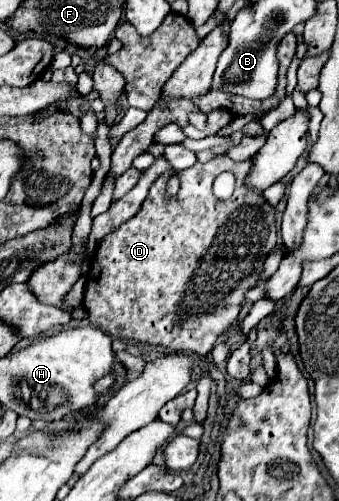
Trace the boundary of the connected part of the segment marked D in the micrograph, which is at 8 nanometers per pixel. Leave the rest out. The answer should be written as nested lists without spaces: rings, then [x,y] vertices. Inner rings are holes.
[[[215,156],[205,164],[197,162],[195,166],[177,172],[181,180],[177,196],[165,194],[169,172],[159,176],[141,204],[141,210],[117,230],[109,232],[97,246],[95,258],[91,258],[83,298],[89,324],[121,340],[127,338],[151,346],[167,346],[171,350],[195,352],[205,358],[213,350],[217,338],[237,320],[247,290],[255,286],[267,254],[277,246],[275,208],[245,184],[251,166],[253,160],[233,162],[229,156]],[[223,170],[233,172],[237,178],[237,188],[227,200],[215,198],[211,190],[213,180]]]

